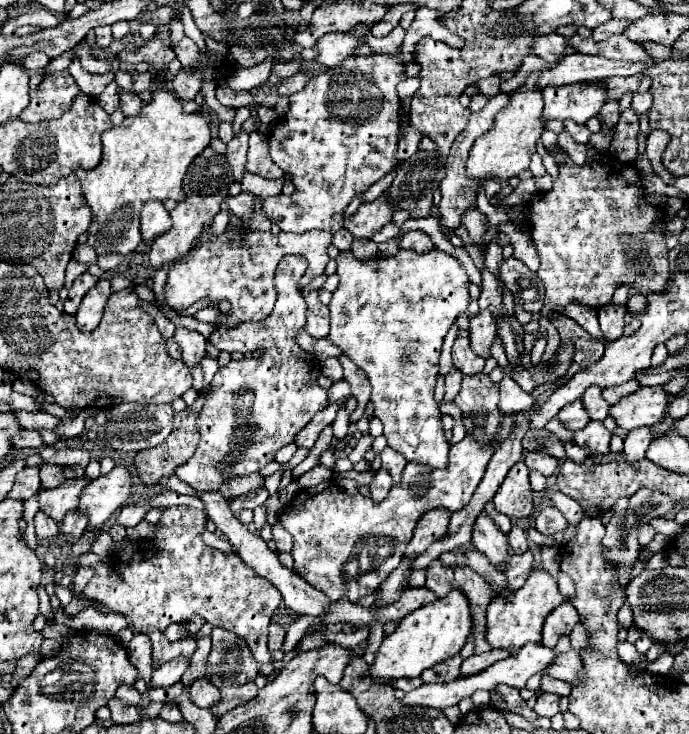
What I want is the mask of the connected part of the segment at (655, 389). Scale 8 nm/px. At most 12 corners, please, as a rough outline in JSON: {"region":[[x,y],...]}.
{"region":[[640,386],[610,406],[622,430],[662,422],[668,394],[662,386]]}

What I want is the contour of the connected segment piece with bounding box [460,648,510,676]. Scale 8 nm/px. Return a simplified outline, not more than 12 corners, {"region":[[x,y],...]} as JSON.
{"region":[[498,648],[470,656],[462,662],[462,674],[482,672],[496,660],[508,658],[508,650]]}

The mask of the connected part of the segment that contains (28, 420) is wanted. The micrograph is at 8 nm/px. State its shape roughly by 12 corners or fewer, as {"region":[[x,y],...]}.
{"region":[[14,410],[22,428],[54,430],[58,418],[46,412]]}

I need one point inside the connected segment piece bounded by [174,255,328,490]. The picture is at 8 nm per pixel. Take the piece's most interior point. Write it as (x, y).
(255, 406)

